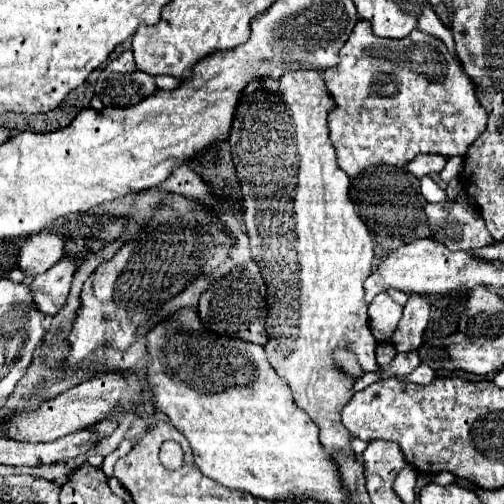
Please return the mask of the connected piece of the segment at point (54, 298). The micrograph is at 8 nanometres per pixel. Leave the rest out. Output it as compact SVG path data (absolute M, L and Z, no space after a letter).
M62 258L50 270L38 274L30 284L36 306L40 306L40 310L44 310L48 316L58 314L66 304L74 274L76 274L74 258Z

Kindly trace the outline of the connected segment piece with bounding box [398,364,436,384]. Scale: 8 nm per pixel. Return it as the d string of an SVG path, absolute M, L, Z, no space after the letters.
M426 364L418 366L412 374L408 376L398 376L400 380L410 380L410 382L418 382L418 384L430 384L436 378L436 372L432 368L428 368Z

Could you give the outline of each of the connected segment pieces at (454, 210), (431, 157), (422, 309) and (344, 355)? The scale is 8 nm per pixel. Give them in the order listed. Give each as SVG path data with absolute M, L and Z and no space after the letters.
M454 202L426 204L426 216L434 230L434 240L442 242L450 250L470 250L492 244L484 220L474 208L470 210L468 206Z
M418 154L418 156L408 164L408 170L410 170L414 176L422 178L422 176L426 176L426 174L438 174L438 172L444 168L446 162L448 162L448 158L444 158L442 154Z
M412 296L408 298L404 306L404 316L392 336L394 348L398 352L416 350L422 344L422 334L426 330L426 324L430 320L430 302L426 302L424 296Z
M338 348L338 350L334 352L334 364L336 364L346 376L350 376L352 380L358 380L358 378L364 376L364 370L362 370L362 366L358 364L356 354L354 354L350 348Z

